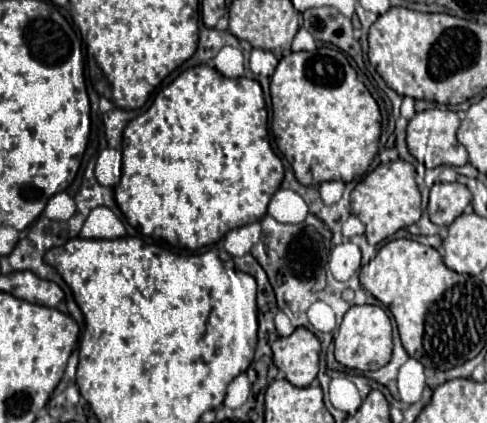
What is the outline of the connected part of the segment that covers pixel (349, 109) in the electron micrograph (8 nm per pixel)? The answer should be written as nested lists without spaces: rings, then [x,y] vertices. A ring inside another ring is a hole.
[[[318,48],[314,52],[290,52],[282,56],[270,78],[272,94],[272,134],[278,150],[292,164],[296,180],[304,186],[316,186],[326,180],[352,182],[362,178],[376,152],[380,138],[380,110],[368,88],[358,80],[348,58],[340,50]]]

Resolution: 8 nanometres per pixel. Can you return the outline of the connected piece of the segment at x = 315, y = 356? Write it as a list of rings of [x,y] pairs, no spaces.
[[[296,328],[288,338],[272,344],[274,364],[294,386],[310,386],[318,376],[320,340],[308,328]]]

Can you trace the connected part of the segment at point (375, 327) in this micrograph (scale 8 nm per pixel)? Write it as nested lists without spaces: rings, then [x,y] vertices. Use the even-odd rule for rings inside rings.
[[[352,306],[334,334],[336,360],[352,370],[378,370],[390,362],[393,351],[393,328],[388,314],[380,306]]]

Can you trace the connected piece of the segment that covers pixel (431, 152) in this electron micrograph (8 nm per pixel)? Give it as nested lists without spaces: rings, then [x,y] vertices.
[[[436,107],[416,114],[408,122],[408,130],[406,130],[406,144],[408,144],[410,154],[426,168],[464,166],[468,162],[468,152],[464,146],[458,146],[458,140],[456,140],[458,126],[460,126],[458,114],[447,108]]]

